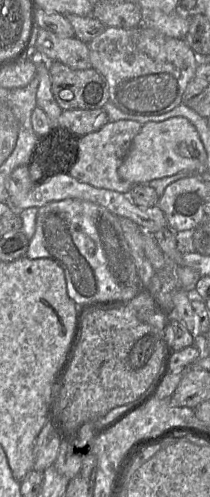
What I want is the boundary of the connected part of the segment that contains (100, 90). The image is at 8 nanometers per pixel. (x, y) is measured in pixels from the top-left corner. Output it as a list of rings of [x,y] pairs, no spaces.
[[[49,61],[51,90],[62,110],[97,109],[109,101],[108,85],[94,68],[73,69]]]

